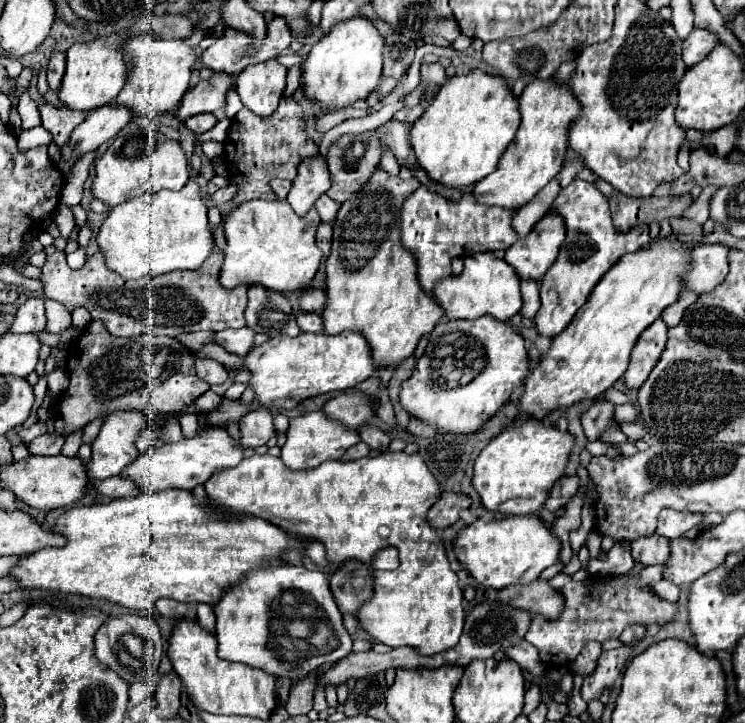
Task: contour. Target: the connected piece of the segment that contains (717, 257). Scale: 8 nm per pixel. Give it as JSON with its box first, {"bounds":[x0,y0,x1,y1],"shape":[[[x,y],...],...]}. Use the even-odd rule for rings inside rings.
{"bounds":[682,244,728,294],"shape":[[[704,244],[690,250],[692,270],[682,278],[684,288],[696,294],[712,292],[728,274],[728,250],[724,244]]]}

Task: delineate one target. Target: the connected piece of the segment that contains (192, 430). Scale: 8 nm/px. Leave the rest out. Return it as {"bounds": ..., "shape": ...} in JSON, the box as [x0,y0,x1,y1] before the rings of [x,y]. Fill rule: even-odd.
{"bounds":[178,412,198,438],"shape":[[[186,412],[178,422],[180,422],[182,434],[184,434],[186,438],[192,438],[192,436],[198,434],[198,416],[196,416],[196,414],[188,414],[188,412]]]}

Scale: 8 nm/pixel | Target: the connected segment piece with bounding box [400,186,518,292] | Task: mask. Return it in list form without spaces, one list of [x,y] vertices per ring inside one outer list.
[[[420,186],[418,190],[414,190],[404,206],[402,206],[402,214],[400,214],[400,240],[402,240],[402,248],[406,248],[414,258],[416,258],[416,266],[418,266],[418,280],[424,292],[432,292],[434,284],[446,276],[450,276],[450,262],[456,256],[468,256],[474,252],[494,252],[494,250],[506,250],[510,248],[510,244],[518,242],[518,236],[512,228],[512,210],[506,208],[498,208],[498,206],[484,206],[478,204],[472,192],[466,192],[462,196],[460,202],[450,202],[446,198],[442,198],[440,194],[432,194],[428,192],[424,186]]]

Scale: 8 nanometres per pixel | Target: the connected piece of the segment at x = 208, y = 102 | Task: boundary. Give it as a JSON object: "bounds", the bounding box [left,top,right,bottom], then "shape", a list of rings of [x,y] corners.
{"bounds":[176,72,232,122],"shape":[[[216,72],[210,80],[200,80],[194,88],[190,88],[184,94],[184,102],[176,110],[176,120],[186,122],[194,114],[206,114],[206,112],[216,112],[224,108],[226,92],[232,88],[232,78],[230,74]]]}

